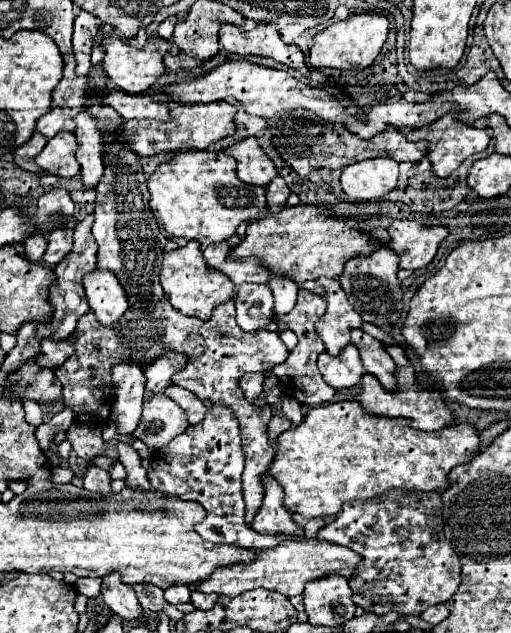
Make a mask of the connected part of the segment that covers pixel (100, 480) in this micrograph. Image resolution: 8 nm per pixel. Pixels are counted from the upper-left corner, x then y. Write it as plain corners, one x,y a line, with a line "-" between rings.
89,465
83,483
85,483
85,485
83,485
85,489
89,489
89,491
93,491
93,493
99,493
101,497
111,495
111,477
109,477
107,471
103,471
103,469
99,469
99,467

